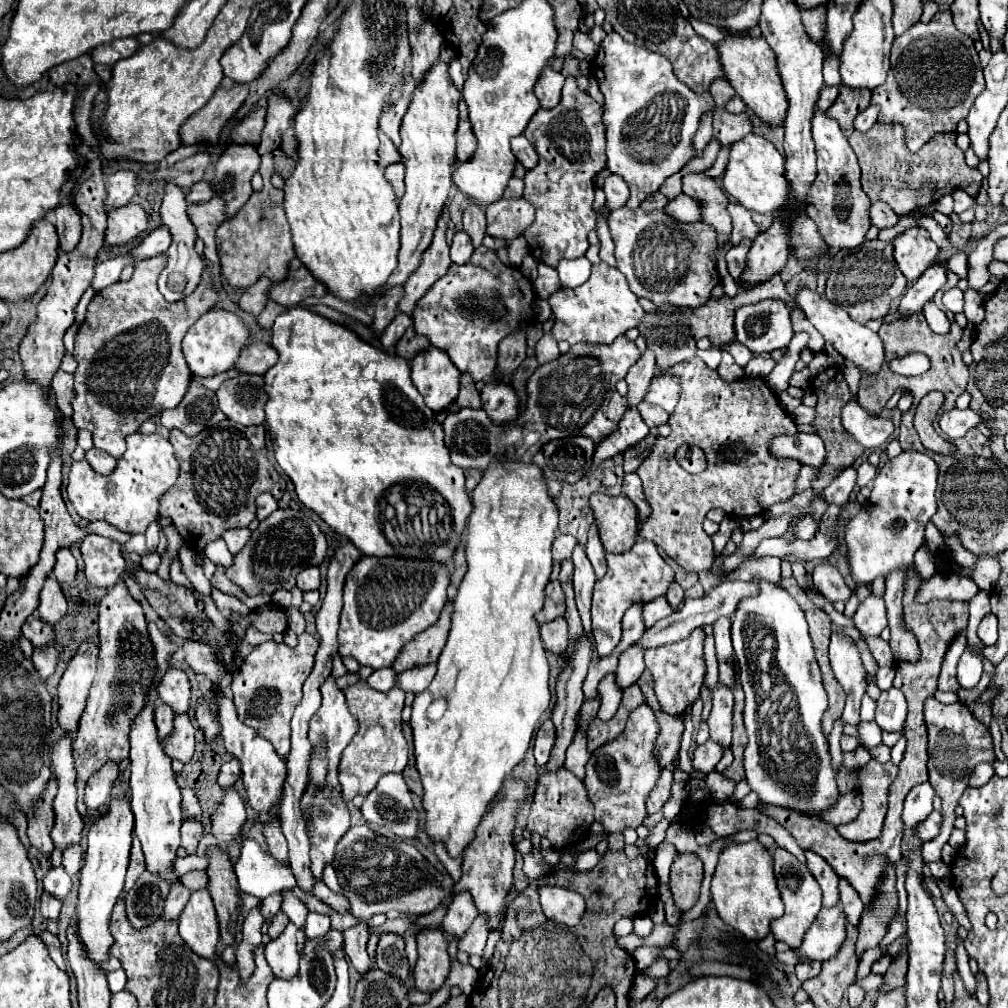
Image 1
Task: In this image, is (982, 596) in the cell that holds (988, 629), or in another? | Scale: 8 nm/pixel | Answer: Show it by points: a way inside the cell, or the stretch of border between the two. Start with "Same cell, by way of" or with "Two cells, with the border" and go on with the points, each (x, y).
Two cells, with the border (983, 646), (983, 643), (978, 639), (977, 628), (980, 624), (980, 621), (984, 618), (984, 615), (987, 615), (990, 612)

